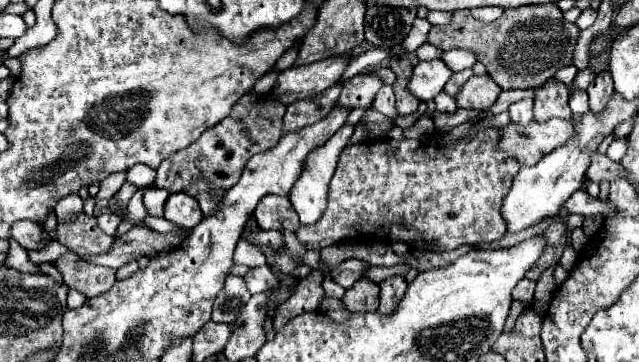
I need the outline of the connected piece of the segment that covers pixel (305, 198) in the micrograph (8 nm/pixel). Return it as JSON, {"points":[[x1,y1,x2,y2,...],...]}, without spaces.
{"points":[[343,125,327,143,323,143,319,149,315,149,315,153,311,153,311,157,307,157,307,169,301,173,299,183,295,183,295,187,289,193,289,199,291,199,293,207,295,207,301,223,311,225,311,223,315,223,323,215,323,209,327,207,327,187,329,187,329,181,333,177,339,153,349,143,349,137,353,135,353,129,355,129,353,125]]}

